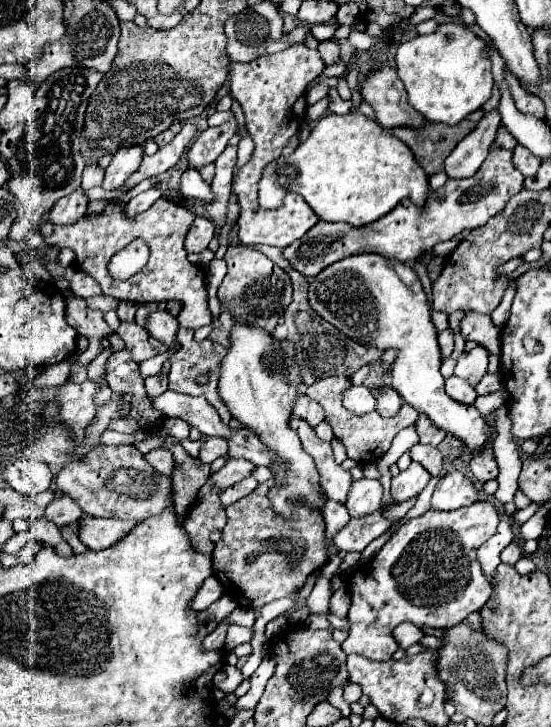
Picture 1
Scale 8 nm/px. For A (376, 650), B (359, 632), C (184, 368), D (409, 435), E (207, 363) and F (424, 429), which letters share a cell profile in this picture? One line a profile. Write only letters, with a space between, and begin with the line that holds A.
A B
C E
D
F

